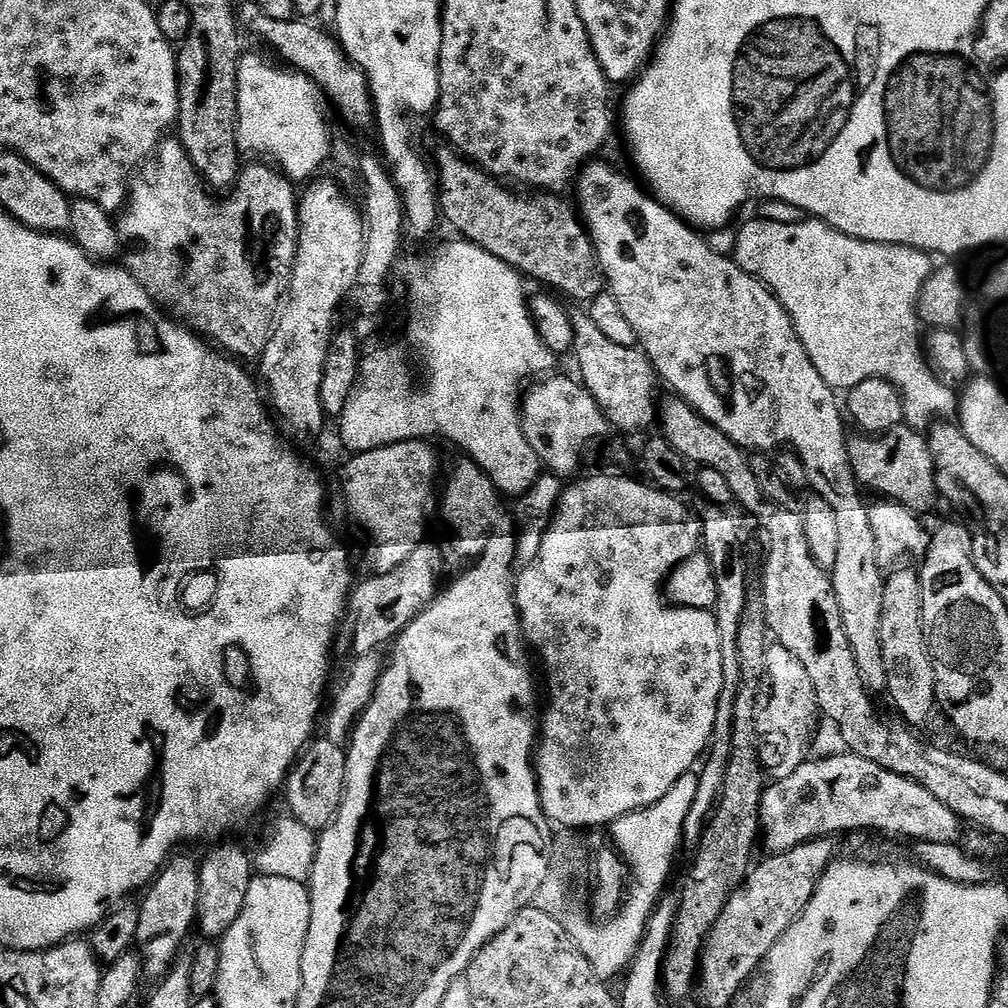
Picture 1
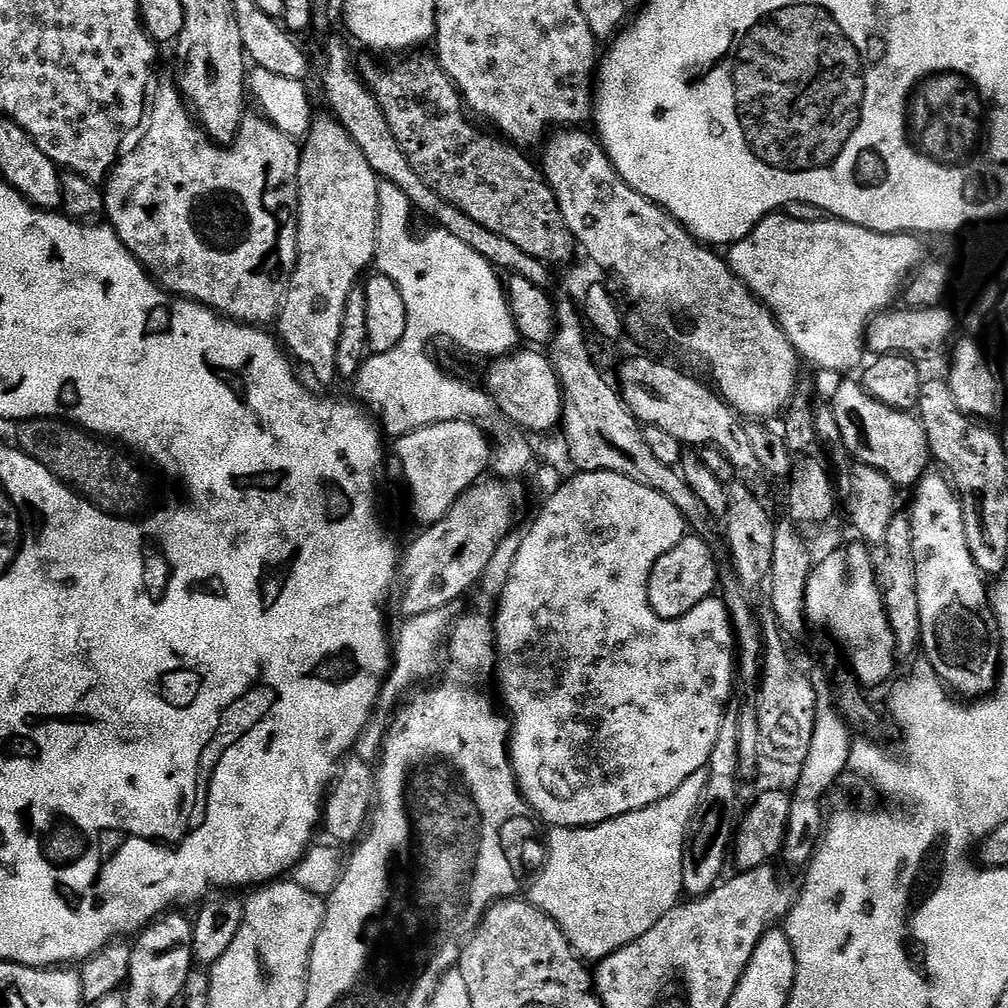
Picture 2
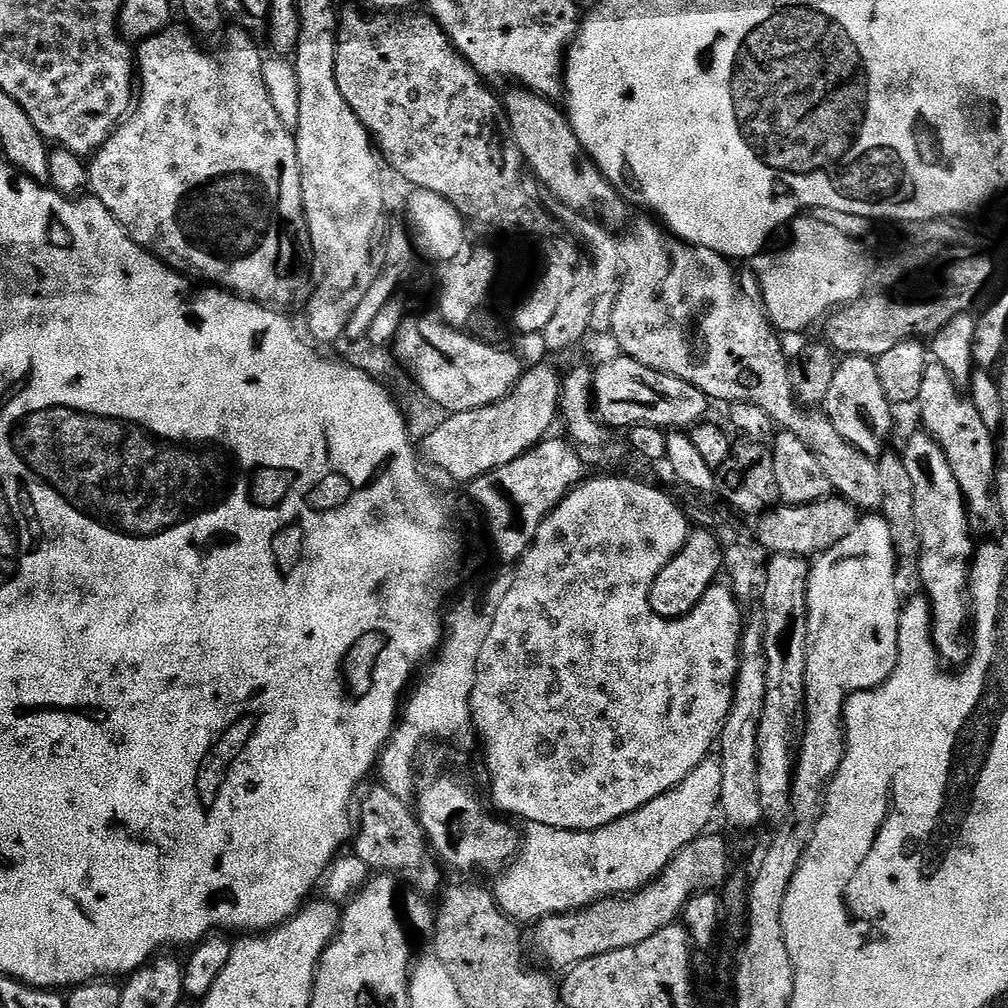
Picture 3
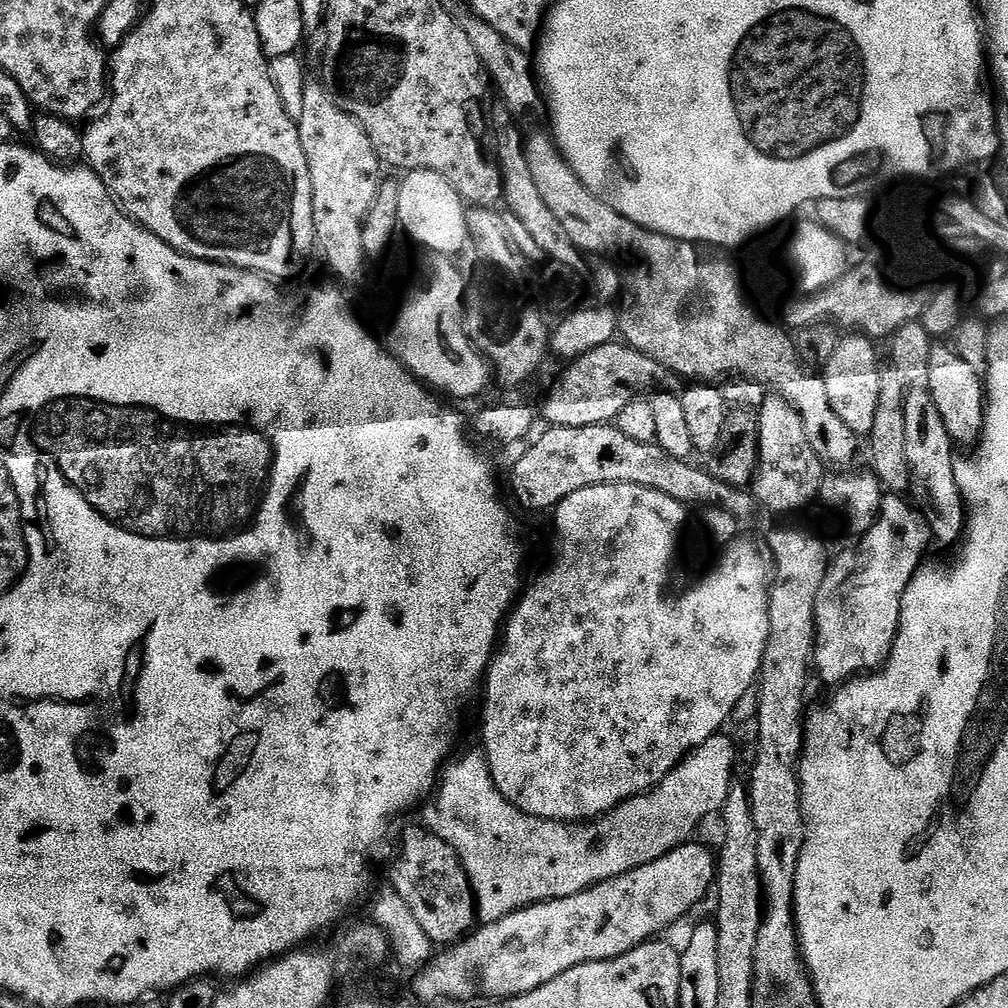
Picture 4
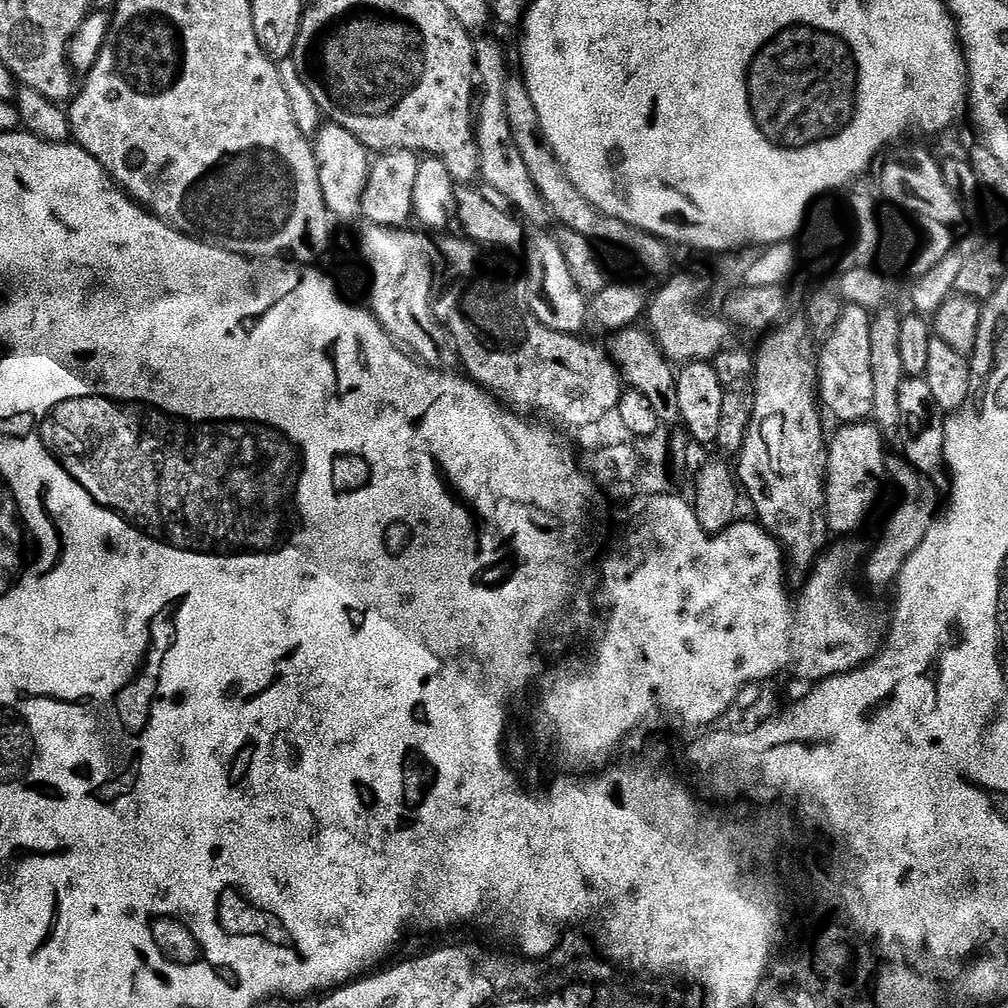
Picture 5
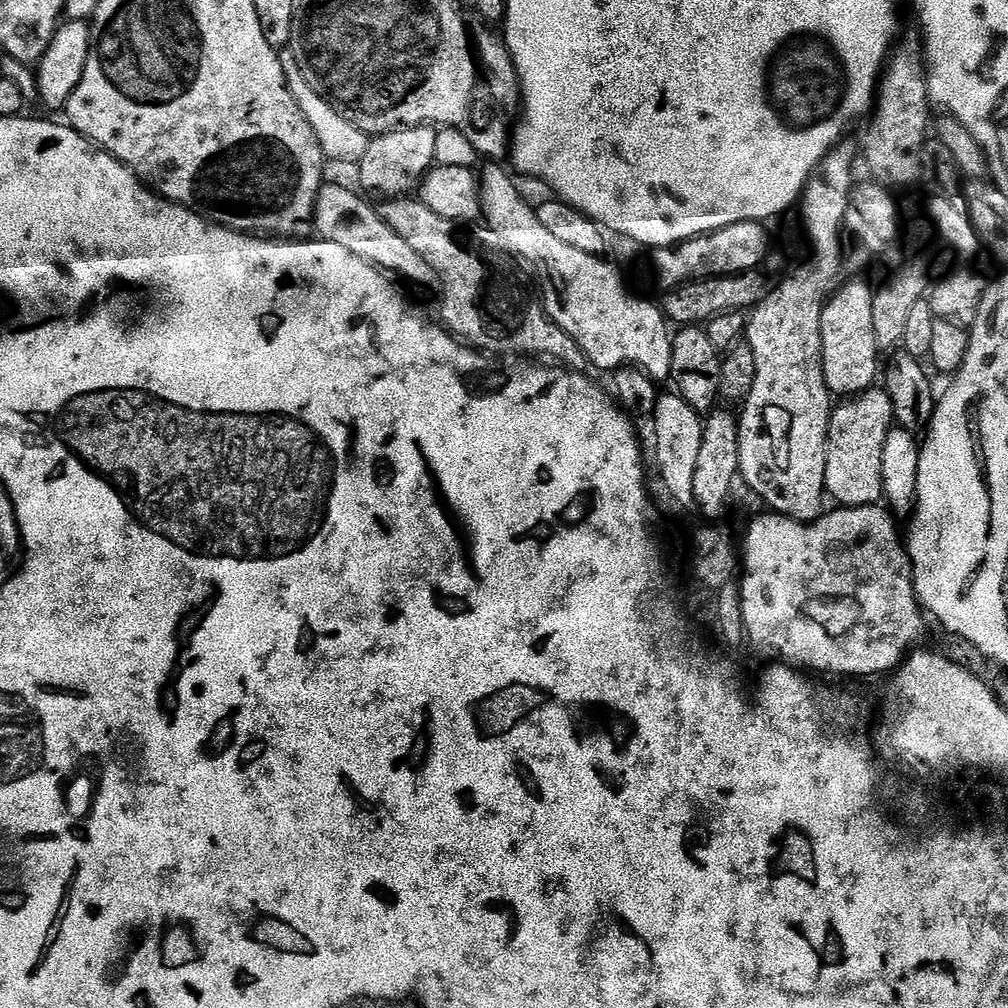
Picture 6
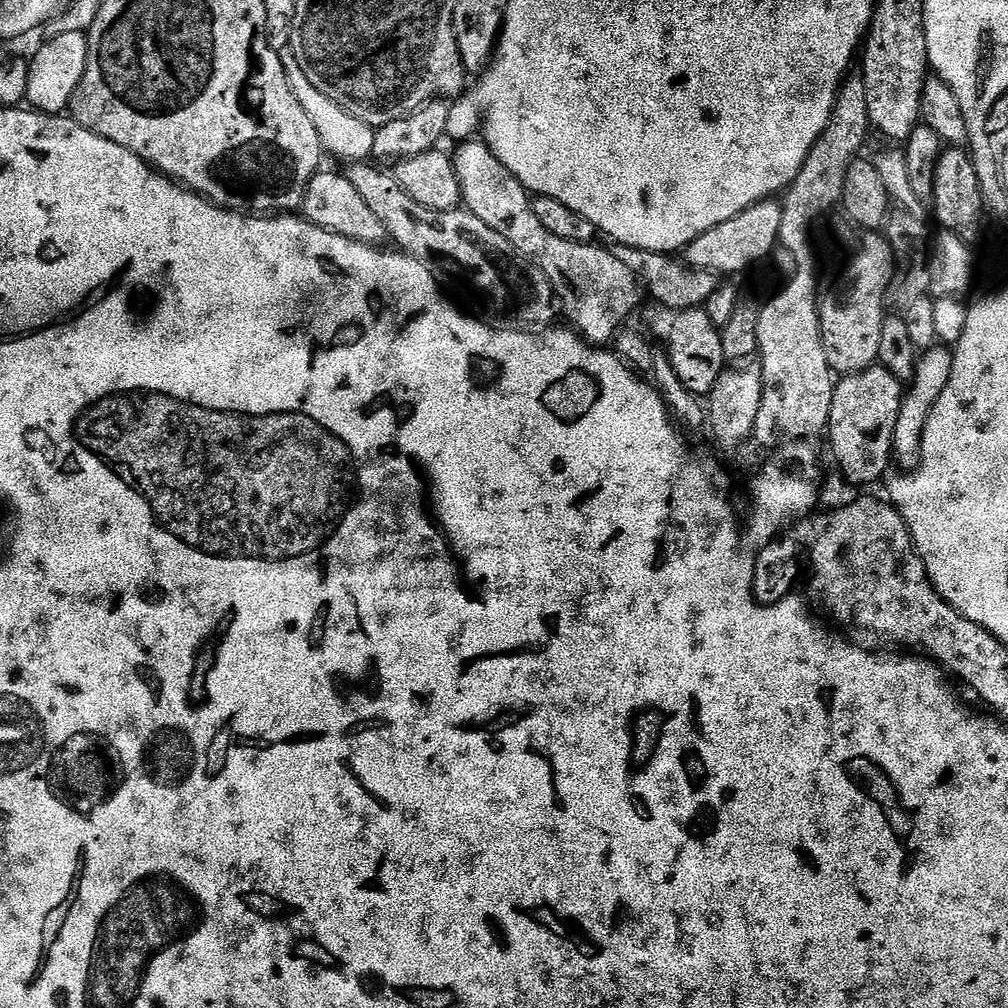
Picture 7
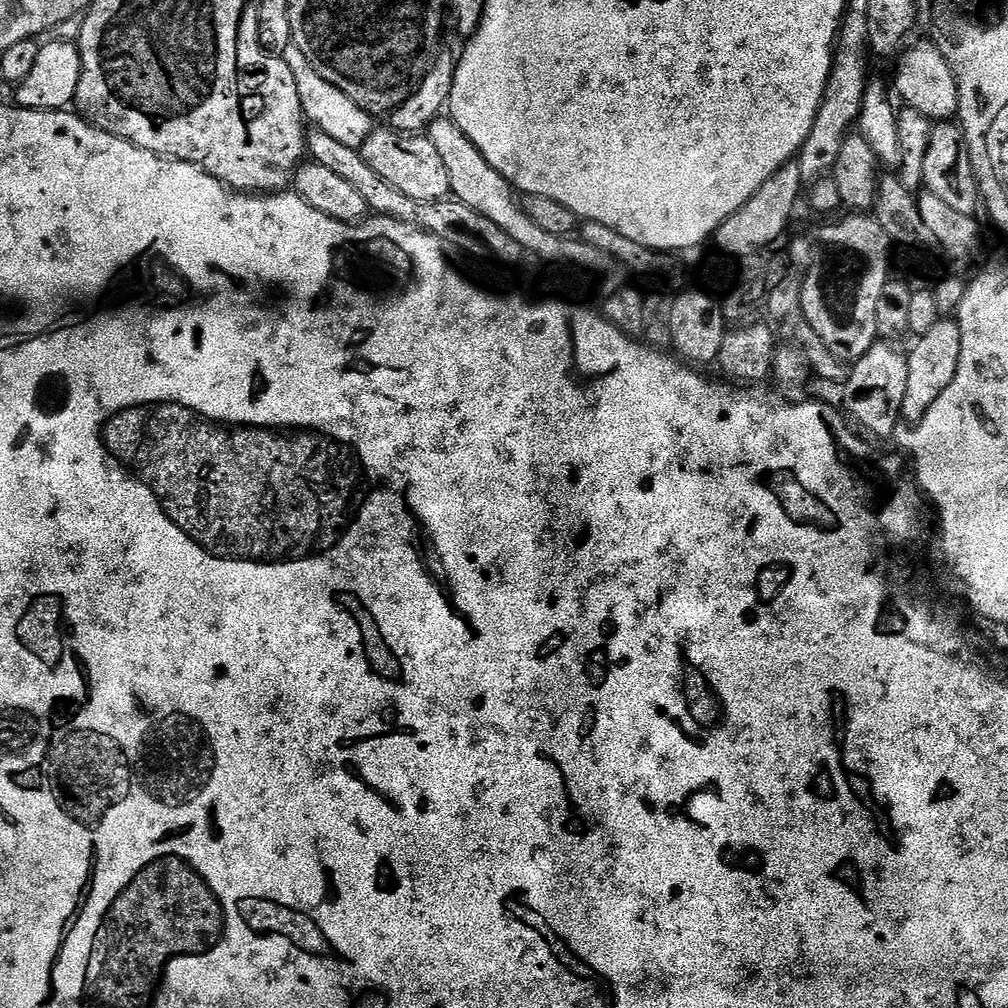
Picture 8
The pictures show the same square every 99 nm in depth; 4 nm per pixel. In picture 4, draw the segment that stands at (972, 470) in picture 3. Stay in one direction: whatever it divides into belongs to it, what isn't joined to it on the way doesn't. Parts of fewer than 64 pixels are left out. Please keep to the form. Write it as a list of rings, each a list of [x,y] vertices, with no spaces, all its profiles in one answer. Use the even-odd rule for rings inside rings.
[[[944,344],[933,345],[931,350],[926,387],[953,445],[972,446],[979,441],[980,431],[984,429],[986,392],[982,387],[981,377],[970,366],[966,366],[966,362],[962,362],[962,358],[951,347],[942,345]]]

